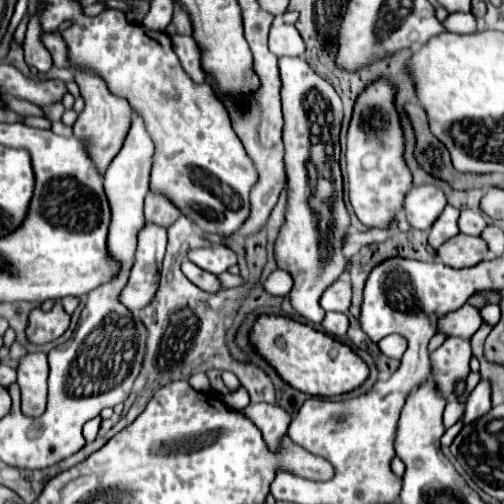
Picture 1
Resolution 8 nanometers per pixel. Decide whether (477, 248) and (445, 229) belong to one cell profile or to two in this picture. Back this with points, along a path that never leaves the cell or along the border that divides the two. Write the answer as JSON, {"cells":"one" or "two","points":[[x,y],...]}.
{"cells":"two","points":[[437,252],[440,248],[442,248],[443,243],[446,243],[449,239],[451,239],[451,237],[455,237],[455,235],[458,235],[460,232]]}

